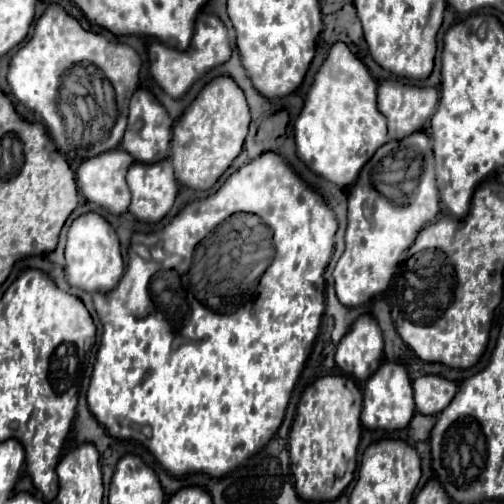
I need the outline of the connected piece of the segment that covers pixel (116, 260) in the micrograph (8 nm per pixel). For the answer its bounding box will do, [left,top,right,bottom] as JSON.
[66,212,124,294]

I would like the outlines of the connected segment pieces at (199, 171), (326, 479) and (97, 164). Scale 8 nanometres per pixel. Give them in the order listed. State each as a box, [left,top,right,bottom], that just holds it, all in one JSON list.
[[170,76,250,190],[290,376,362,502],[76,150,134,214]]

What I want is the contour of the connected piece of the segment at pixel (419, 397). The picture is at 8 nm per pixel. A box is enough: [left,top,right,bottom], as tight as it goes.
[412,376,456,416]

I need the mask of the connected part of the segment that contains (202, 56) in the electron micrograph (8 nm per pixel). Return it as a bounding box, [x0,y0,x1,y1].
[148,12,232,100]

